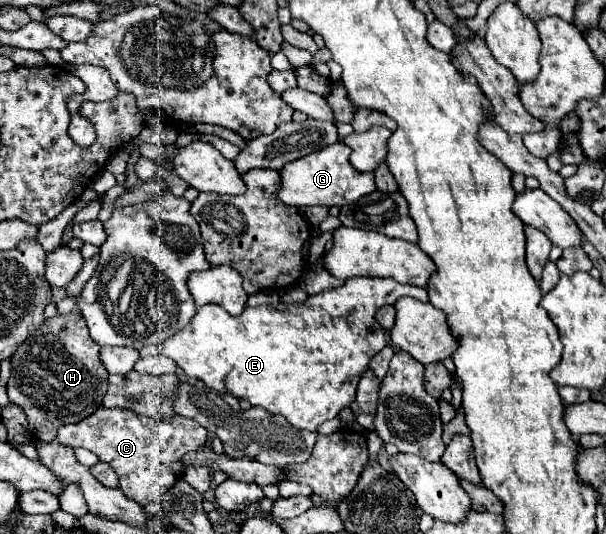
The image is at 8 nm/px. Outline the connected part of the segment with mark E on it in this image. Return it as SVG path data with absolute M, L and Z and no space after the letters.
M358 277L358 279L348 279L348 281L346 281L342 287L338 287L338 289L328 289L328 291L322 291L322 293L318 293L318 295L312 295L312 297L308 297L302 305L282 305L282 307L278 307L278 309L274 309L274 307L264 307L264 305L262 305L262 307L254 307L254 309L252 309L252 307L246 307L244 313L242 313L240 317L232 317L230 313L226 313L226 311L224 311L222 307L218 307L218 305L206 305L206 307L200 307L200 309L196 311L194 319L192 319L180 333L176 333L174 337L166 339L166 343L162 343L160 349L162 349L162 353L168 355L180 369L184 369L184 373L186 373L188 377L198 377L198 379L202 379L210 389L214 389L214 391L218 391L218 393L232 393L232 395L238 397L238 399L246 399L248 403L260 405L260 407L268 409L268 411L274 413L274 415L286 417L286 421L292 423L292 425L298 427L298 429L314 431L314 429L316 429L318 425L322 425L324 421L338 417L340 411L346 409L346 407L356 399L358 381L360 381L362 373L368 369L370 359L372 359L378 351L382 351L382 349L388 345L384 329L378 327L380 323L376 321L376 313L378 313L378 309L380 309L382 305L394 305L400 297L414 297L414 299L420 299L420 301L428 301L428 291L422 289L422 287L414 287L414 285L402 285L402 283L394 281L394 279Z

